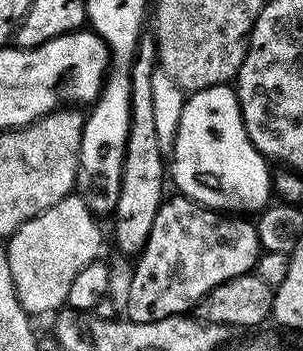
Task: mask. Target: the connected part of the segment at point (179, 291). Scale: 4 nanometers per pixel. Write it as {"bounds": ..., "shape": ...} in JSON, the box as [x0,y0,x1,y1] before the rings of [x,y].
{"bounds":[125,193,263,321],"shape":[[[180,193],[174,196],[174,199],[173,196],[166,198],[159,213],[155,213],[151,237],[147,237],[147,245],[136,256],[125,309],[125,315],[131,321],[160,321],[162,317],[192,312],[197,302],[207,297],[215,285],[223,285],[223,281],[231,281],[231,277],[250,274],[256,268],[257,259],[263,254],[257,225],[252,218],[212,210]]]}

